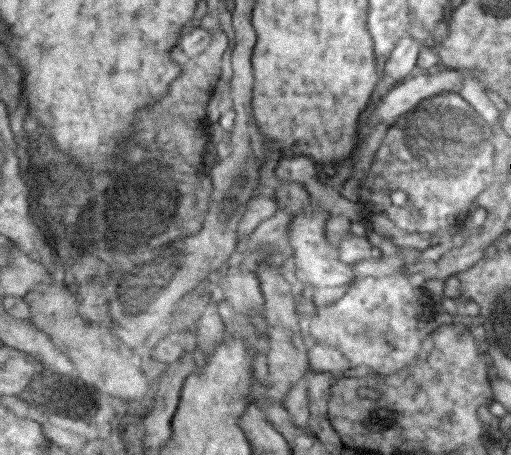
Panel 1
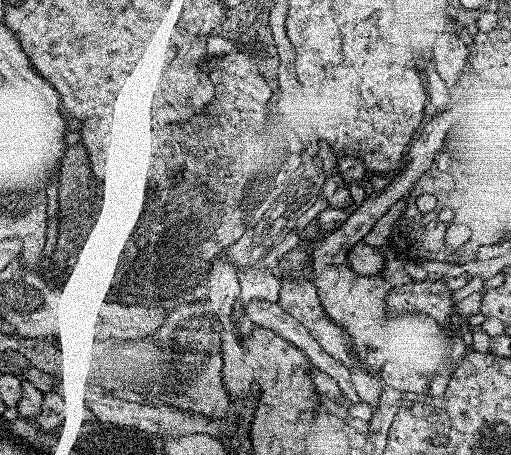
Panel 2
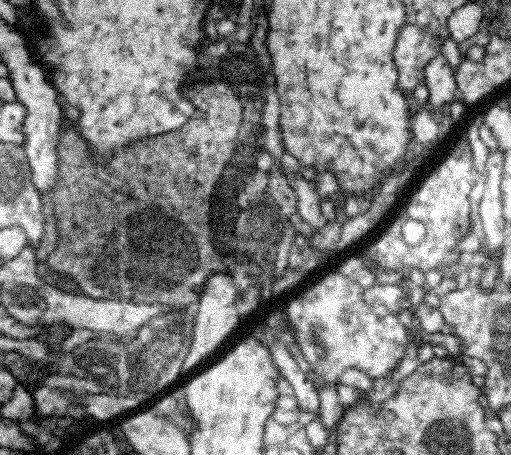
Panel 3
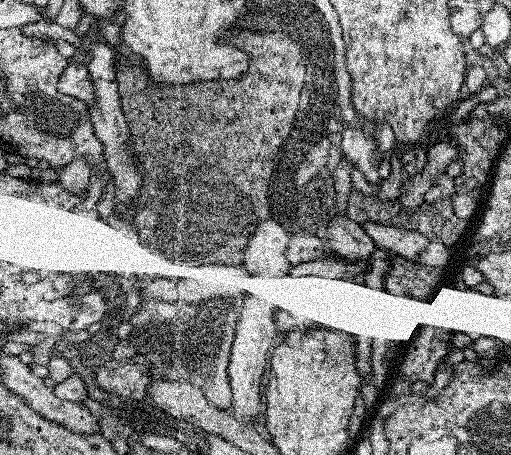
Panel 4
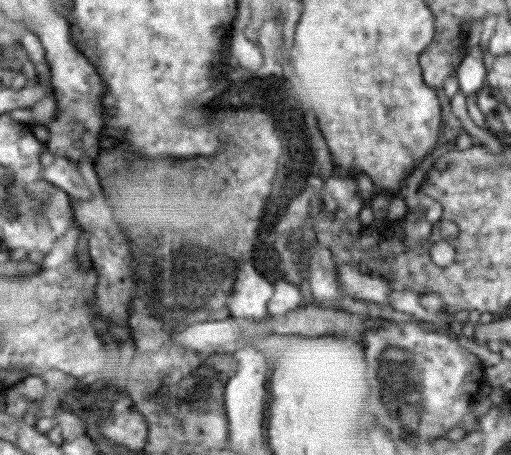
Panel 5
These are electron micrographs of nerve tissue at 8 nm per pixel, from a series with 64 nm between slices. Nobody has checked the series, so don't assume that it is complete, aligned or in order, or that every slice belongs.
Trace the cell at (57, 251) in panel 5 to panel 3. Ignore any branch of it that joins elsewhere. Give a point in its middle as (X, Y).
(10, 242)

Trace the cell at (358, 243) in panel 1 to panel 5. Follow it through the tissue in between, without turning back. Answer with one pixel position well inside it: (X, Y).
(356, 280)

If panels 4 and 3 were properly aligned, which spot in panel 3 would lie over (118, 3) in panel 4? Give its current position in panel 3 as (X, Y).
(58, 50)

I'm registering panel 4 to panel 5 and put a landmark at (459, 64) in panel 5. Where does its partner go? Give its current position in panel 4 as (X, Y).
(487, 12)

